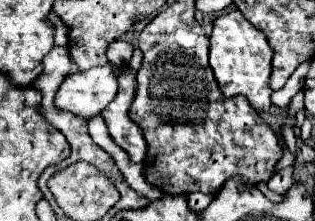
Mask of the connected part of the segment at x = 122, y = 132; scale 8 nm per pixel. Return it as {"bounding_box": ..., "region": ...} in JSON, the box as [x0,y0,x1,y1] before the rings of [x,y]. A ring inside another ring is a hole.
{"bounding_box":[101,68,147,162],"region":[[[121,68],[117,78],[119,94],[101,116],[105,118],[113,140],[131,156],[133,162],[141,162],[147,154],[147,144],[139,126],[135,126],[135,122],[131,122],[129,118],[129,106],[135,100],[135,76],[137,76],[135,70]]]}

